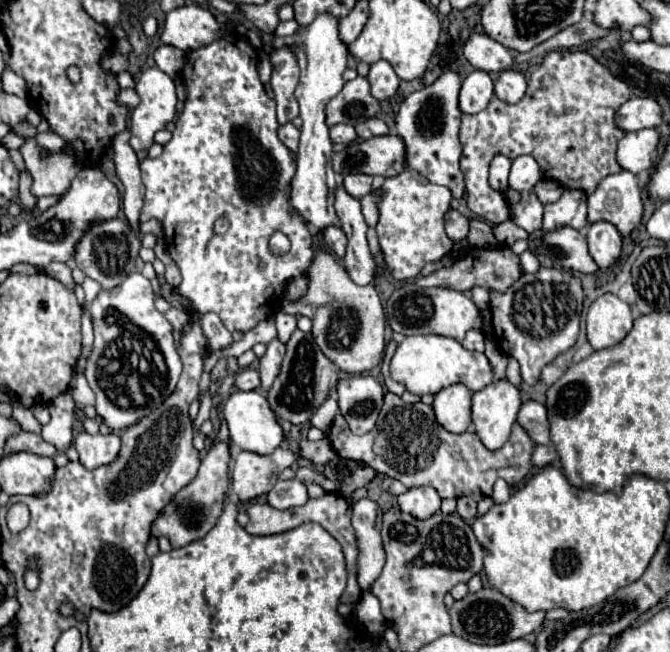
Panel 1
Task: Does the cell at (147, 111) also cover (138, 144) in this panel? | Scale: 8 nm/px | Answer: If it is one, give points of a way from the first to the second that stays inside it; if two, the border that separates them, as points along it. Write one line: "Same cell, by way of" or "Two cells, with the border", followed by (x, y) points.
Same cell, by way of (136, 117), (145, 143)

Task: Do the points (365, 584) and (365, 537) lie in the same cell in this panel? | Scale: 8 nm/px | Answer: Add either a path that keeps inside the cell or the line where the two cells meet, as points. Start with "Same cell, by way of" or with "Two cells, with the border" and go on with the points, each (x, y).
Same cell, by way of (370, 561)

